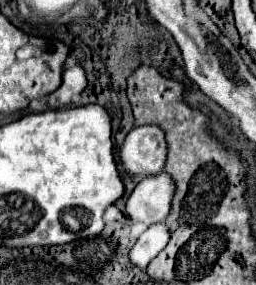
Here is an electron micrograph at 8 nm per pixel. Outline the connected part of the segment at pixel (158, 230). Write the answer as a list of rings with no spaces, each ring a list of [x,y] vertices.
[[[155,223],[151,225],[133,245],[129,257],[137,267],[147,267],[149,261],[169,243],[171,235],[169,235],[169,227],[165,227],[165,223]]]

